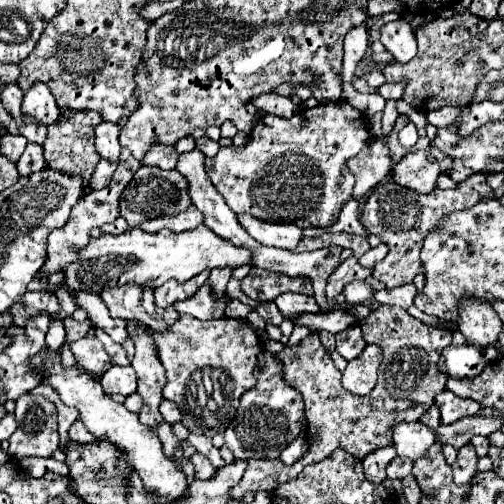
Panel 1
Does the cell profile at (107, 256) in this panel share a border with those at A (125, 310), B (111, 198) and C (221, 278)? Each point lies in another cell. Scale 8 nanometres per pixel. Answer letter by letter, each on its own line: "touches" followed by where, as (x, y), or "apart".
A: touches (123, 284)
B: touches (76, 253)
C: touches (221, 267)

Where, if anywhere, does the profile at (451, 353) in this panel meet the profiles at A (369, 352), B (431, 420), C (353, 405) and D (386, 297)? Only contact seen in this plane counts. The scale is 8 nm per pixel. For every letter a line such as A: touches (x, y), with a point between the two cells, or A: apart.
A: apart
B: apart
C: touches (438, 360)
D: apart

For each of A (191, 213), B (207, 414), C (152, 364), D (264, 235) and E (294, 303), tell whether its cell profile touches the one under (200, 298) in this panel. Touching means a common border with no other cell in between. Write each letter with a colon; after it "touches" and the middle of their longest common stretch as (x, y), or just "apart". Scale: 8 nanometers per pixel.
A: apart
B: touches (200, 318)
C: apart
D: apart
E: apart

